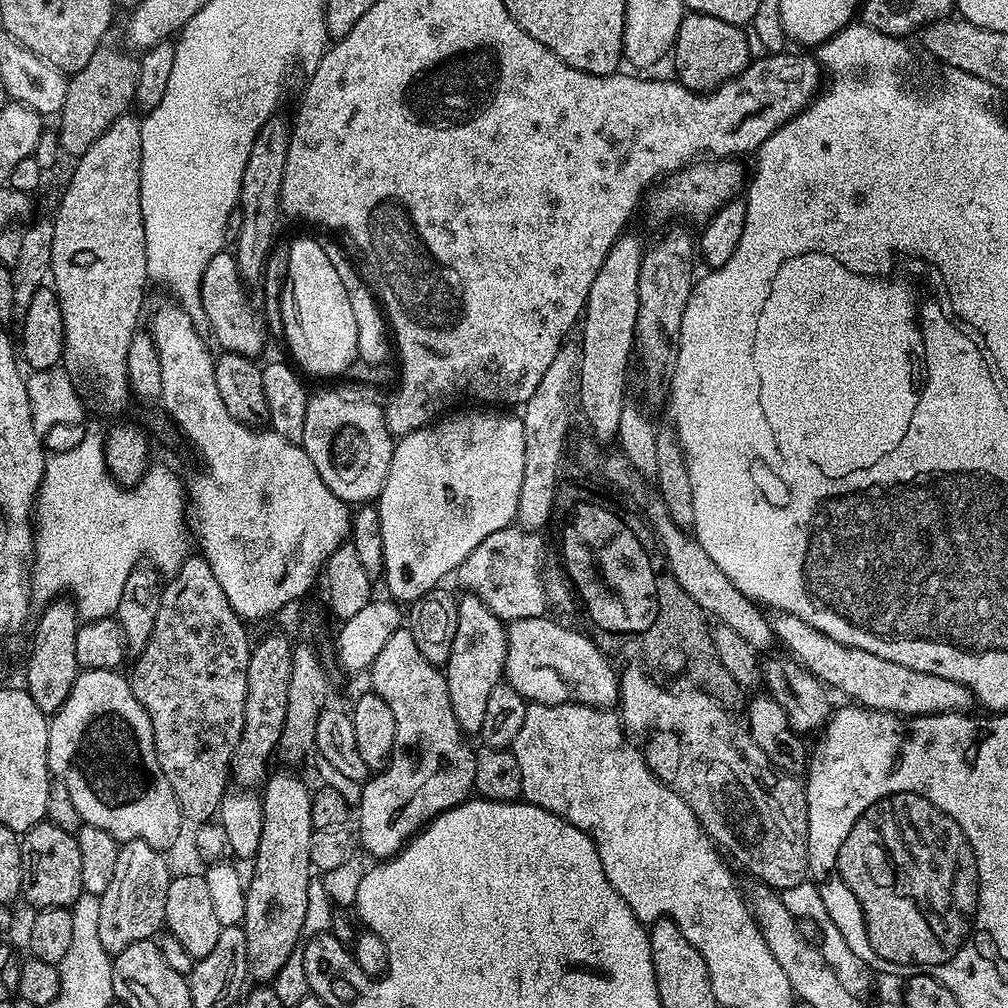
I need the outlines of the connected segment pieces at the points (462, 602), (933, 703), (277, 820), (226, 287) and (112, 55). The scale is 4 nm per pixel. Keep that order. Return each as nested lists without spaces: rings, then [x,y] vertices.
[[[461,595],[457,599],[457,630],[446,663],[446,679],[454,718],[465,734],[479,733],[490,690],[505,679],[507,645],[508,630],[505,621],[498,619],[490,610],[490,606],[486,606],[486,602],[476,596]]]
[[[773,611],[770,623],[773,637],[784,642],[789,648],[785,649],[797,662],[817,676],[821,684],[832,690],[837,688],[861,708],[870,708],[874,712],[896,712],[899,716],[929,716],[939,712],[968,712],[974,704],[972,691],[958,682],[950,682],[950,678],[910,670],[906,666],[898,666],[898,662],[878,658],[878,654],[839,644],[789,612]]]
[[[273,771],[262,785],[260,841],[250,864],[252,877],[247,877],[244,890],[246,914],[242,927],[246,934],[248,970],[256,982],[271,982],[297,953],[305,935],[306,894],[314,879],[310,862],[310,838],[314,831],[310,818],[312,792],[292,773],[295,771],[284,771],[288,772]]]
[[[225,250],[214,254],[210,262],[206,262],[206,271],[202,274],[200,287],[200,310],[203,320],[208,322],[212,336],[221,345],[223,351],[259,357],[264,348],[264,324],[258,313],[252,309],[248,301],[249,289],[240,277],[238,262],[231,251]]]
[[[111,42],[100,44],[98,50],[94,50],[94,54],[90,57],[90,62],[86,62],[86,66],[82,66],[82,70],[71,73],[67,77],[66,102],[58,114],[58,120],[60,120],[58,131],[61,149],[67,155],[69,152],[72,158],[79,158],[86,150],[90,150],[90,146],[94,146],[94,142],[98,142],[98,138],[102,138],[102,134],[106,129],[133,107],[136,98],[136,87],[138,86],[140,62],[131,51],[121,48],[116,44],[111,44]]]

